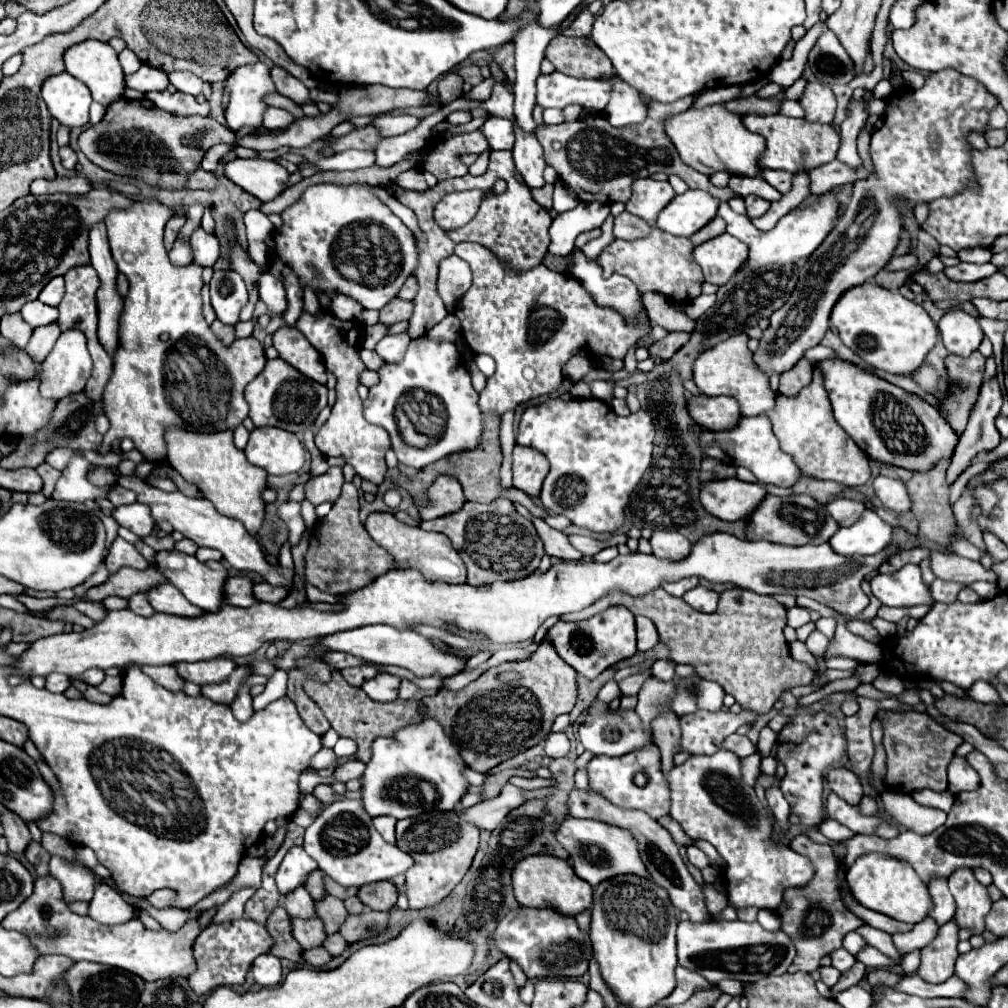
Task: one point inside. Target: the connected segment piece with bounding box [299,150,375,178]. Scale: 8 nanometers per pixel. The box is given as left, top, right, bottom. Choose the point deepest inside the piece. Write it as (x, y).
(350, 159)

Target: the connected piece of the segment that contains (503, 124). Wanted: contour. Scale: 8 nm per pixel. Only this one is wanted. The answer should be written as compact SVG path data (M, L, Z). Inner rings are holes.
M489 118L481 128L493 150L511 150L515 142L513 122L505 118Z

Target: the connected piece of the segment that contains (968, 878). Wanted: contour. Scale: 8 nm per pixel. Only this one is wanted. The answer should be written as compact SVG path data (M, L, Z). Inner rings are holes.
M967 868L955 870L949 876L949 890L957 902L955 922L959 928L969 928L973 934L983 934L985 916L991 910L987 888L981 886Z

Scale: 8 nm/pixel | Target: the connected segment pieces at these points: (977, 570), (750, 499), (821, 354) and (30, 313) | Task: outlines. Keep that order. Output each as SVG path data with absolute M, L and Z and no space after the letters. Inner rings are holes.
M933 552L931 556L931 568L935 572L937 578L941 580L951 580L951 582L963 582L963 584L971 584L975 580L985 580L985 582L993 582L997 584L997 574L993 574L993 570L983 568L979 562L967 560L959 554L941 554L941 552Z
M725 478L701 484L701 506L721 520L747 518L765 496L763 484L749 484L739 478Z
M815 346L815 348L811 348L805 356L809 356L813 364L817 364L817 362L821 362L821 360L825 360L825 358L837 358L837 354L835 354L831 348L825 348L825 346Z
M33 300L33 302L27 302L27 304L21 308L21 316L23 316L23 320L25 320L31 328L39 328L39 326L47 326L47 324L57 322L59 312L57 312L57 308L53 308L53 306L47 306L47 304L39 302L39 300Z

